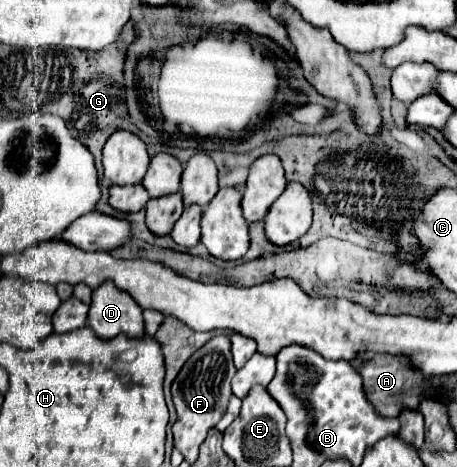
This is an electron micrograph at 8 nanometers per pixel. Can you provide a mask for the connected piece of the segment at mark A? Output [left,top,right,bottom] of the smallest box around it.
[357,355,425,417]

